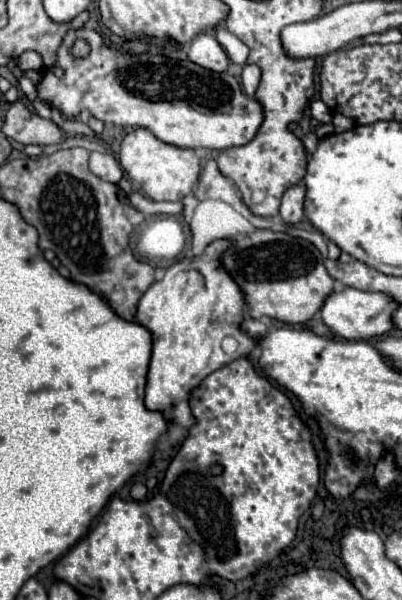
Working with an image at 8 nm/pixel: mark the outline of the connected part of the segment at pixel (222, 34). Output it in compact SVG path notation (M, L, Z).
M220 22L214 32L216 32L218 42L220 42L220 44L224 46L224 50L228 52L230 60L232 60L234 64L246 64L246 58L248 58L248 48L246 48L246 44L242 44L238 38L234 38L234 36L226 30L226 24L224 24L224 22Z

